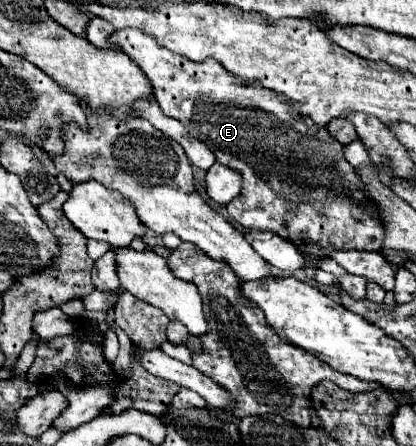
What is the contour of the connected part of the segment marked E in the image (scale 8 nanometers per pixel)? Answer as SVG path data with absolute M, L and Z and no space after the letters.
M138 29L114 31L110 35L110 43L118 45L120 51L124 51L146 73L164 115L184 123L188 133L204 141L220 163L244 175L242 193L226 205L226 211L234 221L246 229L278 233L298 245L300 253L314 257L328 257L332 249L382 249L386 233L378 215L378 205L370 195L366 195L358 171L346 161L344 145L332 137L326 127L318 127L310 117L302 117L296 103L282 99L262 85L240 81L214 59L194 63L180 57Z

